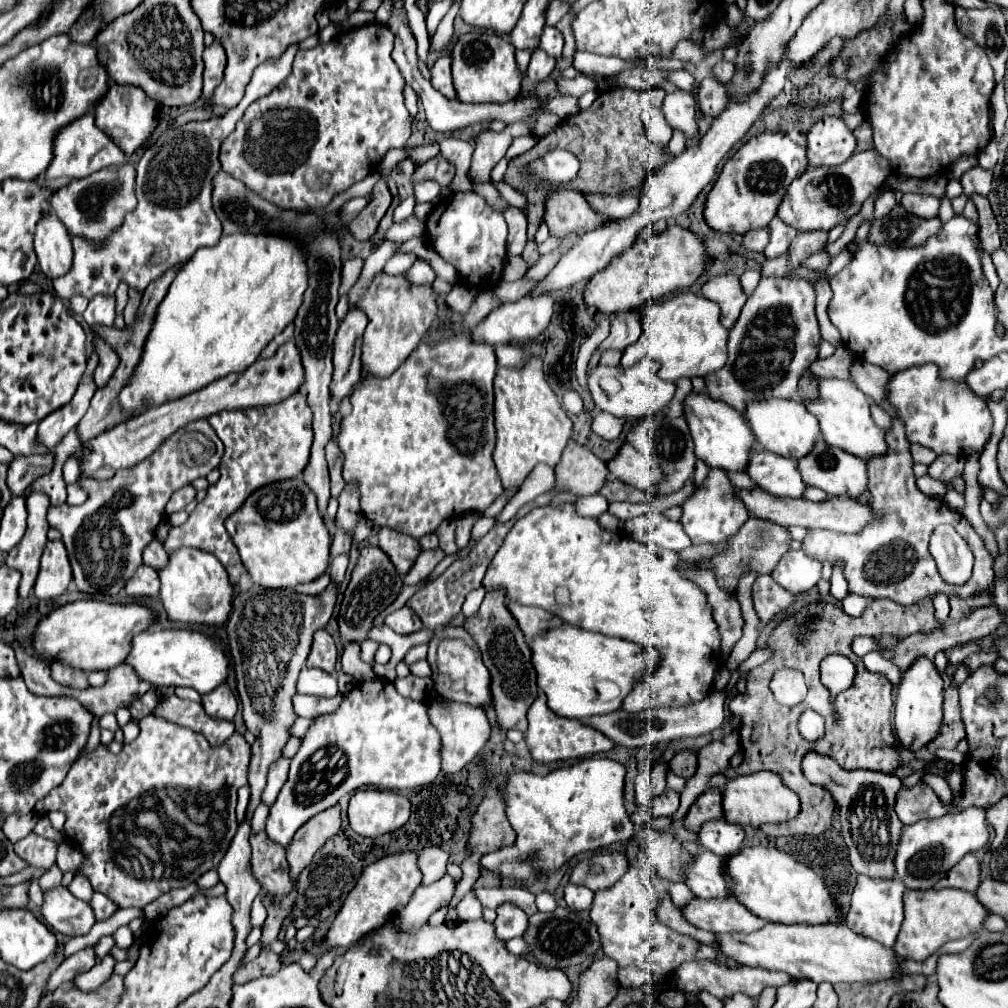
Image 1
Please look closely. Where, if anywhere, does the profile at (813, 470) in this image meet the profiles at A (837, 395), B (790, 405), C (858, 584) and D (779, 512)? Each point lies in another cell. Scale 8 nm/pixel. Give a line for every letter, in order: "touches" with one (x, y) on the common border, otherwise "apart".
A: touches (843, 450)
B: touches (812, 449)
C: touches (868, 476)
D: touches (845, 496)

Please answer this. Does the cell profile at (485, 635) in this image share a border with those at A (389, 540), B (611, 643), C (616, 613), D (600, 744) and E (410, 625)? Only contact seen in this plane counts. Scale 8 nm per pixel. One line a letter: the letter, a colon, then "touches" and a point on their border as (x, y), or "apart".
A: apart
B: touches (533, 666)
C: touches (504, 591)
D: touches (528, 710)
E: apart

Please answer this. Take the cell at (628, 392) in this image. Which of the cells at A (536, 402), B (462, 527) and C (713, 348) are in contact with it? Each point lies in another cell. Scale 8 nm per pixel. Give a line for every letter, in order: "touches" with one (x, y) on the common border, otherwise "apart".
A: apart
B: apart
C: touches (658, 368)

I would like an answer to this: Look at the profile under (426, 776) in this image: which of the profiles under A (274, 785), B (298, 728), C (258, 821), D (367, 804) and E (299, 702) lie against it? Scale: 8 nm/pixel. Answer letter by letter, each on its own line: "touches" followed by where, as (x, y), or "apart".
A: touches (283, 783)
B: touches (307, 728)
C: touches (266, 818)
D: touches (385, 789)
E: touches (332, 710)

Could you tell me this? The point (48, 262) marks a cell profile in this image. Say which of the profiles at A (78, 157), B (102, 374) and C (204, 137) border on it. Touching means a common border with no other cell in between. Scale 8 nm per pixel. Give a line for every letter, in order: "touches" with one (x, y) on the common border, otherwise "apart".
A: apart
B: apart
C: touches (71, 260)

